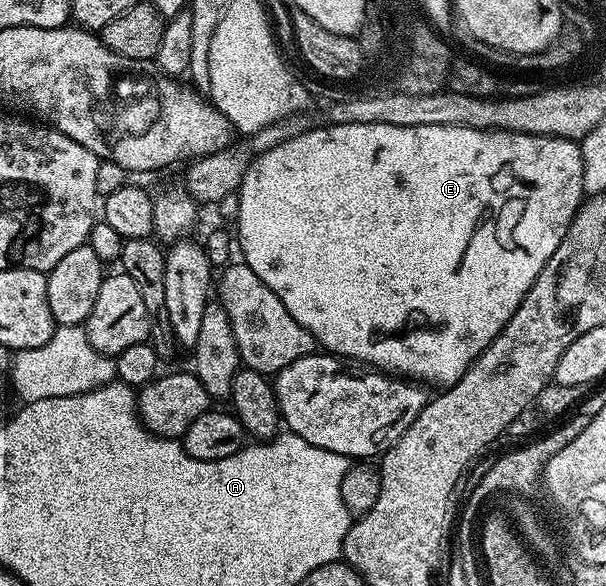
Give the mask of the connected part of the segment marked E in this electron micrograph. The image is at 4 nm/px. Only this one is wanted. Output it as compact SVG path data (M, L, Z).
M351 122L350 124L326 123L324 127L310 127L298 136L292 136L290 140L277 144L271 150L252 157L249 168L245 171L243 182L235 193L239 198L239 216L235 223L235 229L237 229L237 232L235 231L235 240L239 245L240 255L241 252L245 255L242 256L243 262L251 270L255 270L255 274L259 274L259 278L265 285L271 290L275 290L275 294L283 302L283 306L287 306L287 314L291 314L291 318L295 318L295 322L299 322L299 326L303 326L303 330L310 332L314 341L326 353L346 360L360 362L365 366L372 366L374 369L386 374L396 374L413 382L424 382L426 385L441 384L440 386L453 384L459 378L463 378L463 374L477 361L479 354L483 354L483 350L487 350L487 346L491 346L493 339L501 333L503 326L507 326L507 322L513 317L515 310L519 310L527 290L531 290L535 278L539 278L539 270L543 270L547 258L551 258L551 254L555 254L559 242L567 234L567 230L573 221L573 215L581 207L585 196L585 191L583 190L583 158L581 157L580 143L576 140L568 140L559 136L532 136L526 132L475 130L474 128L464 128L463 126L387 126L386 124L376 124L375 122Z

